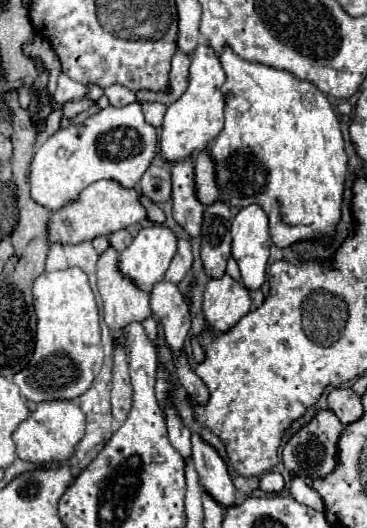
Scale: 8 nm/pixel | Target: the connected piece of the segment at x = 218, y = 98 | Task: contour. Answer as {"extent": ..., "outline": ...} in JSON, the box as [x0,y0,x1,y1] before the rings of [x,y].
{"extent":[160,44,224,164],"outline":[[[198,44],[192,52],[190,66],[190,84],[186,92],[168,106],[162,132],[160,132],[160,156],[162,162],[176,164],[184,162],[184,158],[192,158],[200,152],[206,152],[210,144],[224,130],[224,94],[220,92],[224,82],[224,70],[220,66],[218,56],[208,44]]]}

